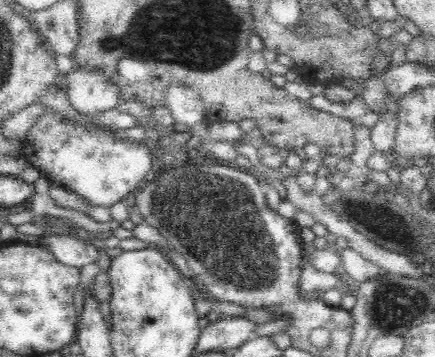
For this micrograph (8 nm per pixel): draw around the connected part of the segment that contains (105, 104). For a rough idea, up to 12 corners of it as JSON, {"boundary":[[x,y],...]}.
{"boundary":[[74,68],[56,77],[82,115],[113,109],[117,83],[102,72]]}

